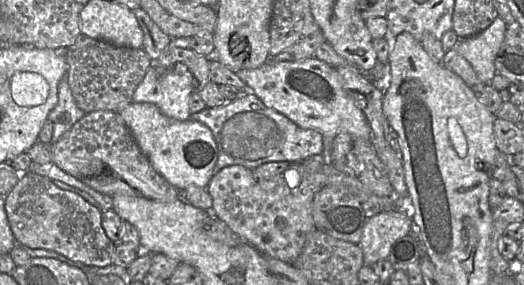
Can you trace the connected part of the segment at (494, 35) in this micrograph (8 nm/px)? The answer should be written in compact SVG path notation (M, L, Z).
M498 16L483 32L460 39L457 43L459 53L471 64L485 84L490 84L496 74L495 59L504 43L507 27Z

